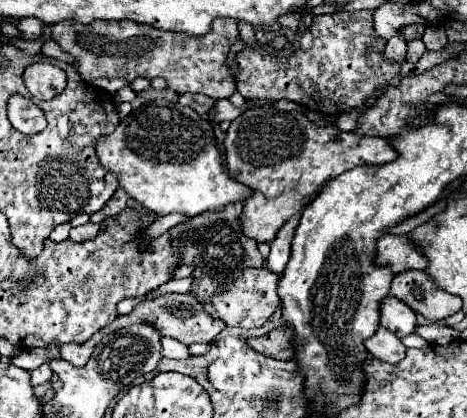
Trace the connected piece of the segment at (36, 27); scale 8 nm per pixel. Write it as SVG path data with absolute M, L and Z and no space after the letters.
M26 18L22 22L16 22L16 26L20 28L20 32L24 34L26 40L36 40L42 34L44 22L38 22L38 18Z

